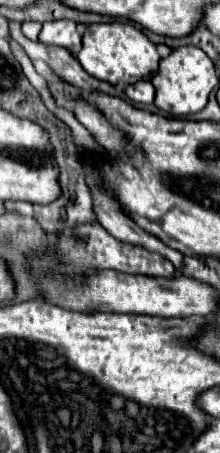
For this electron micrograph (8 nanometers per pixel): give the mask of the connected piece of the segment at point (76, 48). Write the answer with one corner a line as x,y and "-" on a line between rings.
72,20
44,22
38,40
44,44
68,48
75,57
82,48
82,36
76,30
76,22
72,22

